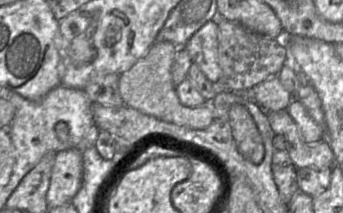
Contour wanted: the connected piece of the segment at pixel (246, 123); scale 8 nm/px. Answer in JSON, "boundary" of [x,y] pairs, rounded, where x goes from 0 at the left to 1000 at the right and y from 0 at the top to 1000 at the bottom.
{"boundary":[[[679,488],[668,512],[668,577],[700,723],[738,770],[755,770],[770,737],[761,629],[723,512]]]}

